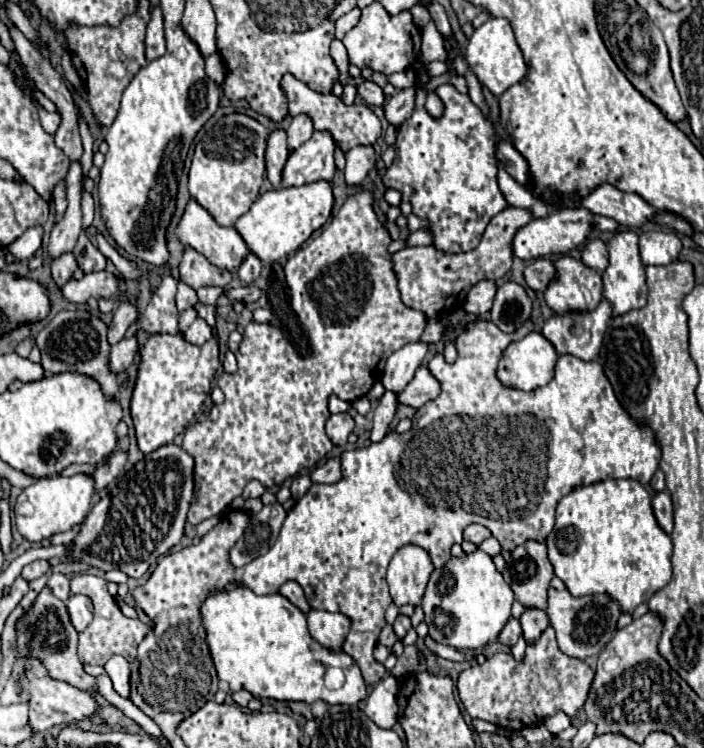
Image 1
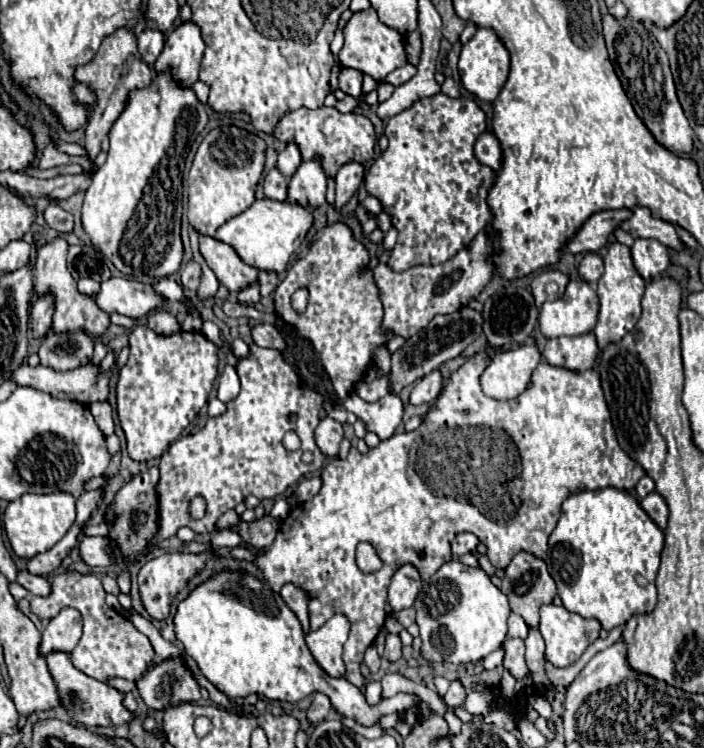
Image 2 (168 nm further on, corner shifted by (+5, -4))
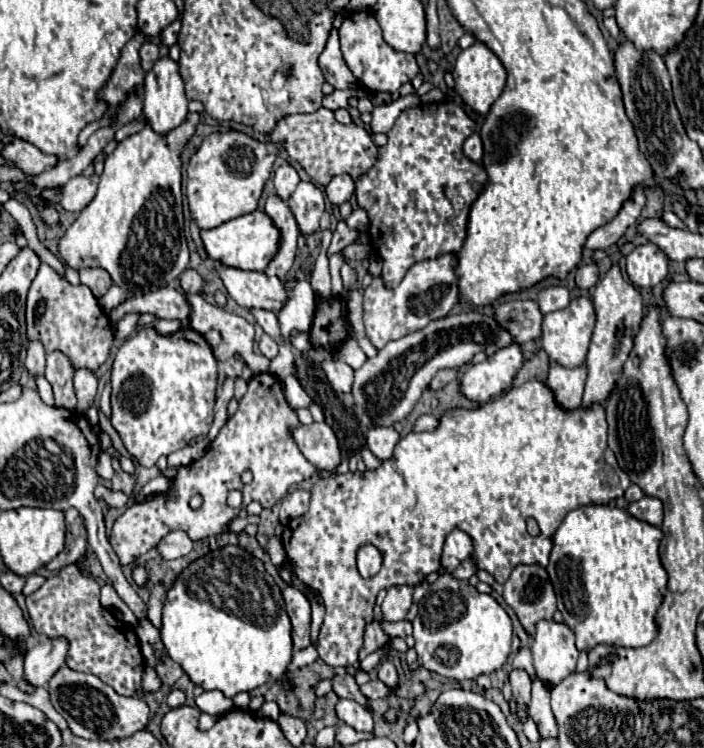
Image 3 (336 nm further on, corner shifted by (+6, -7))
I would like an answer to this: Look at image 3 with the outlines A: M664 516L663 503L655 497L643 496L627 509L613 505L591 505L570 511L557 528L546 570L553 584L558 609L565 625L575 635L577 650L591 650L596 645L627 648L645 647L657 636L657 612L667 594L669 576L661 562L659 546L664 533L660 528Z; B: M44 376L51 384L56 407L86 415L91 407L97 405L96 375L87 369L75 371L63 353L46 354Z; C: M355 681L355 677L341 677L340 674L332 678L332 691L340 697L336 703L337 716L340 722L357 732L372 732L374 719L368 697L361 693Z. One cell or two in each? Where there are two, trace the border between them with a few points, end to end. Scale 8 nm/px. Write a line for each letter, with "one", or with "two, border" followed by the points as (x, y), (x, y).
A: two, border (626, 509), (632, 516), (659, 527)
B: two, border (76, 371), (73, 375), (74, 409)
C: two, border (340, 698), (350, 698), (363, 704), (370, 711)

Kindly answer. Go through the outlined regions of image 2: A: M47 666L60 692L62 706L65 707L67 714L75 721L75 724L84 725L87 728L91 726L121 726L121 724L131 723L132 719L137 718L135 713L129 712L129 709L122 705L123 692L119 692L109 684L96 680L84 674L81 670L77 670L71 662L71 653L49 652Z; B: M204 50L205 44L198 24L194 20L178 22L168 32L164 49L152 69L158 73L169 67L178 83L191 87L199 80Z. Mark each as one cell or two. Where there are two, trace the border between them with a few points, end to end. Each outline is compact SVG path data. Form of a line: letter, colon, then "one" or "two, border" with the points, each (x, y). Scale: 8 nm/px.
A: one
B: one

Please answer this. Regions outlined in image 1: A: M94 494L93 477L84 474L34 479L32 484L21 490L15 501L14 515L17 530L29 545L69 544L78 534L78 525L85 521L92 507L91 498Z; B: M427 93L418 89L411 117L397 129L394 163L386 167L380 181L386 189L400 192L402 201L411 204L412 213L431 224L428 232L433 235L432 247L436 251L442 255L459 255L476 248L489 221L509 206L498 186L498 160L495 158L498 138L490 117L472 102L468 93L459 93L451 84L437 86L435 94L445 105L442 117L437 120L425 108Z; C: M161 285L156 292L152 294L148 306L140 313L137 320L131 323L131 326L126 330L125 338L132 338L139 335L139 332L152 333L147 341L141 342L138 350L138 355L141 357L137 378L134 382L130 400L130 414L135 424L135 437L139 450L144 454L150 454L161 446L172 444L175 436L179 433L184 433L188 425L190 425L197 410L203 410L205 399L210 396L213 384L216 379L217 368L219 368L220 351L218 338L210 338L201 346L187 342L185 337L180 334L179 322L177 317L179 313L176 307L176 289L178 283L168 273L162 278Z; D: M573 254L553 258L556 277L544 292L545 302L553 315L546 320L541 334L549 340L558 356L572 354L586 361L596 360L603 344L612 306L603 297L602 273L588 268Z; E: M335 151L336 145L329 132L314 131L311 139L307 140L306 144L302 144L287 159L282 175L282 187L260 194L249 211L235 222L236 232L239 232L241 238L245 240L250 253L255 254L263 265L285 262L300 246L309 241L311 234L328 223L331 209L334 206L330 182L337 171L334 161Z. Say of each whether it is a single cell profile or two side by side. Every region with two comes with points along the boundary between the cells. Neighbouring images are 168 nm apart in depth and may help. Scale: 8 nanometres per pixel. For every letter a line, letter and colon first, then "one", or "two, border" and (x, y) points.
A: two, border (77, 526), (55, 533), (47, 542)
B: one
C: two, border (152, 334), (166, 333), (179, 334)
D: two, border (603, 298), (590, 311), (553, 315)
E: two, border (329, 183), (321, 179), (303, 185), (282, 187)

